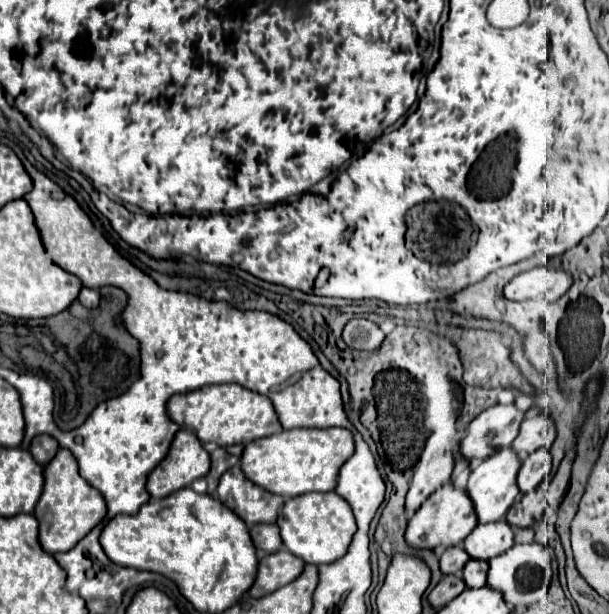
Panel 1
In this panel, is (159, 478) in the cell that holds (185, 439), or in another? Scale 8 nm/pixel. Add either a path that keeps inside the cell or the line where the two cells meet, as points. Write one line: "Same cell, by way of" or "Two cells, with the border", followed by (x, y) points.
Same cell, by way of (191, 439), (183, 467)

